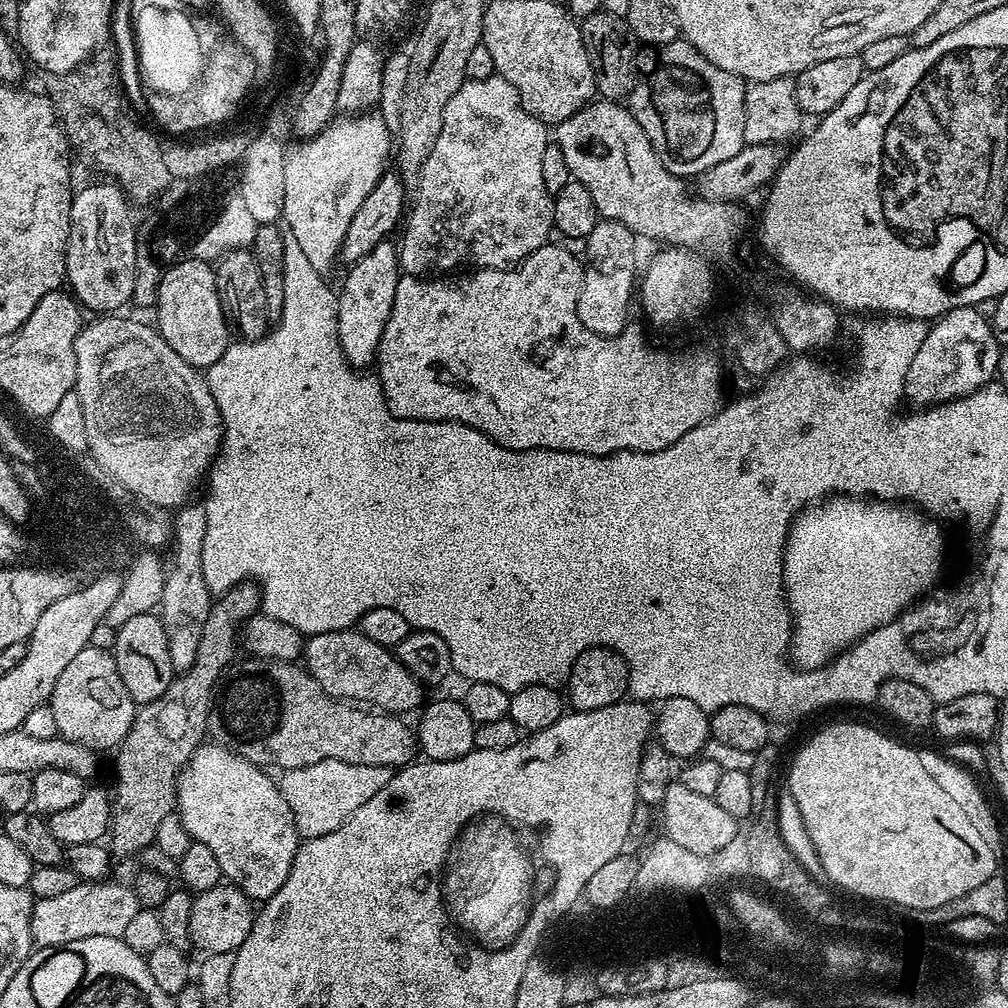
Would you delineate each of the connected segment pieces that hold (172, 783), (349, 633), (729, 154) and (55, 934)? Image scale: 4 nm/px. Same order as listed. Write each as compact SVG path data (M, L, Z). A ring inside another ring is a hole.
M220 616L220 624L202 626L198 658L190 670L173 675L162 698L154 698L154 702L137 707L126 738L114 752L116 792L114 788L110 829L113 857L132 856L135 852L137 855L155 844L162 818L176 808L176 781L188 765L188 759L205 743L208 718L214 707L212 695L216 688L218 692L226 669L233 663L232 647L237 647L240 631L241 624L224 624L224 616Z
M354 628L307 637L302 660L306 671L334 698L391 714L404 714L402 712L414 709L422 700L423 685L402 666L395 653L371 642Z
M683 38L661 47L658 54L660 65L645 80L637 79L626 104L638 126L646 130L662 166L675 176L695 178L702 170L734 158L744 148L746 81L714 66Z
M78 882L74 890L55 898L42 898L32 905L32 943L36 948L57 948L82 938L123 937L127 924L141 906L133 889L126 883Z

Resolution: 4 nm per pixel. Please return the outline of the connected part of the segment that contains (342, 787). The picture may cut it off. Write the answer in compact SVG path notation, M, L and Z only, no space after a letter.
M324 760L314 762L310 766L289 768L279 777L278 787L282 798L286 798L286 806L290 806L290 814L294 814L296 833L304 840L318 838L322 834L330 834L330 830L338 830L362 802L374 798L382 786L391 778L393 769L378 766L351 765L350 762Z

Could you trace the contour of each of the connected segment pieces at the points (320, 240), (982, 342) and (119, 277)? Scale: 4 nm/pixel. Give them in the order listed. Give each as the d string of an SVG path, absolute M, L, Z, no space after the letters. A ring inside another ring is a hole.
M375 111L363 114L344 114L333 119L327 128L317 136L307 137L296 149L289 151L285 162L285 206L282 215L287 231L294 234L298 247L306 253L306 259L322 274L328 274L338 264L340 247L346 238L346 230L354 214L358 214L358 206L366 202L366 194L374 190L374 186L386 171L387 160L394 148L394 136L388 133L388 120Z
M976 306L955 308L944 313L929 327L922 346L918 346L918 354L914 354L914 362L910 362L904 386L904 396L912 399L916 406L935 406L947 400L959 400L962 396L978 391L997 375L1002 345L994 338L989 317L980 312L983 311Z
M115 182L104 183L108 184L88 184L72 197L66 284L81 305L97 314L112 314L132 299L138 225L132 221L130 201L123 188Z

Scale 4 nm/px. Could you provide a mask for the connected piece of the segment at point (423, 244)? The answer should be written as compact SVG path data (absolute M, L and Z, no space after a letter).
M497 74L481 80L465 79L464 84L458 90L458 94L454 94L454 98L450 98L450 102L446 102L446 114L442 114L442 134L438 134L438 142L434 142L434 150L430 150L430 158L426 158L426 162L420 171L420 184L414 189L416 205L413 206L412 213L410 213L411 208L407 213L406 223L403 225L403 228L405 228L402 244L400 243L398 248L401 271L407 275L424 276L433 273L430 272L432 270L450 272L459 269L456 268L458 266L468 264L470 265L466 267L508 268L519 264L534 250L547 243L551 237L548 235L553 235L554 232L552 223L553 193L548 192L546 182L542 182L542 154L549 142L550 132L544 121L532 116L520 105L518 90L514 90L514 86L510 86L510 82L506 82L506 78Z

